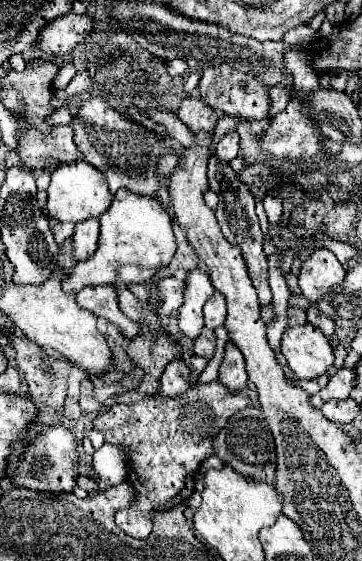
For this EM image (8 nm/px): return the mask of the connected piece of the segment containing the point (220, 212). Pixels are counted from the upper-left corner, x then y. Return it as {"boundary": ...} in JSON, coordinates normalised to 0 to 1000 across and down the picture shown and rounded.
{"boundary":[[[580,278],[580,285],[575,285],[575,321],[580,321],[580,339],[597,342],[602,353],[608,353],[602,371],[597,371],[602,399],[613,406],[619,421],[630,424],[630,431],[641,431],[641,435],[669,442],[669,453],[674,453],[691,496],[702,503],[702,513],[713,517],[718,545],[746,545],[751,542],[751,520],[746,520],[746,510],[740,510],[740,471],[735,471],[735,456],[724,449],[729,421],[718,414],[713,385],[702,378],[702,353],[696,353],[685,332],[652,317],[646,303],[635,299],[635,292],[602,289],[597,278]]]}

